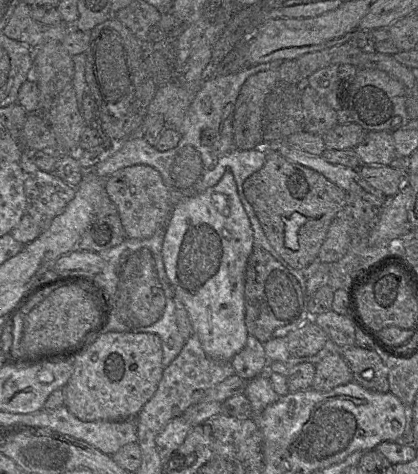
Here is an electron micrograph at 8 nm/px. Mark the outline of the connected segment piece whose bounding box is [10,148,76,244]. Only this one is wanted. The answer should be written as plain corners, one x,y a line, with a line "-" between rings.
22,148
22,155
21,155
20,163
21,163
21,168
22,168
22,171
23,171
24,190
25,190
25,196
26,196
26,207
25,207
25,211
24,211
24,214
23,214
20,222
18,223
18,225
16,227
14,227
10,231
10,235
16,241
18,241
22,244
28,244
28,243
32,242
33,240
35,240
36,238
38,238
50,226
53,219
64,211
64,209
69,204
69,202
74,198
75,193
76,193
76,188
71,187
70,185
66,184
65,182
63,182
60,178
55,176
54,174
41,171
29,158
29,151
39,151
39,150
27,150
27,149

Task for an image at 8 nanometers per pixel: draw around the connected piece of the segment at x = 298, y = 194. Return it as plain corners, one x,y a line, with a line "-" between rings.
267,151
263,167
243,184
263,232
278,256
292,269
303,270
317,261
328,229
346,205
346,193
320,173

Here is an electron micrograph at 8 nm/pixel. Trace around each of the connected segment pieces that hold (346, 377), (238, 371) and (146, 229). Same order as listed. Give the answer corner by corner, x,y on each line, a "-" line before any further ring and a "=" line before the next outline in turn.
339,350
326,355
315,365
311,389
319,392
330,391
353,380
352,372
=
248,335
244,348
231,359
235,374
245,380
268,373
268,363
264,345
252,335
=
137,164
120,169
105,180
105,191
118,209
128,239
147,239
166,227
172,212
170,194
162,176
153,167

